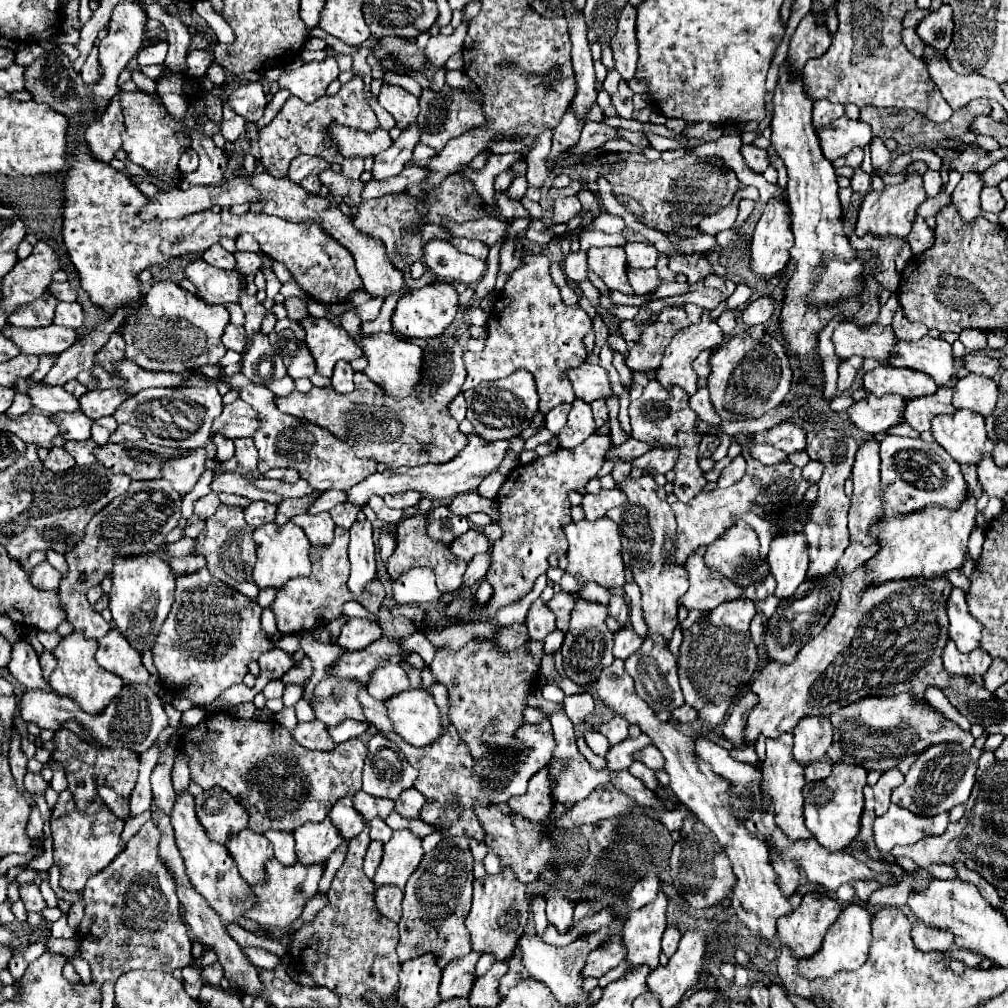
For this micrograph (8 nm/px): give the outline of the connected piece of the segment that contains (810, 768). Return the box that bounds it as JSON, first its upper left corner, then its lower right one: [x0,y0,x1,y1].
[805,761,831,781]

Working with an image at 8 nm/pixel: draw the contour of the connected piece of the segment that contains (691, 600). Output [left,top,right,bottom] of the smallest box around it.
[679,555,743,611]

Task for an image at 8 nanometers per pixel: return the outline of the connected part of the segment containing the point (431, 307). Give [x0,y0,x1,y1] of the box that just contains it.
[391,281,459,339]

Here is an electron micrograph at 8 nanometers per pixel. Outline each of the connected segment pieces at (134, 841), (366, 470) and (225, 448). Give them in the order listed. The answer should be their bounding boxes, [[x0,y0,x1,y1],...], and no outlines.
[[77,821,195,983],[221,373,377,513],[213,435,233,461]]

